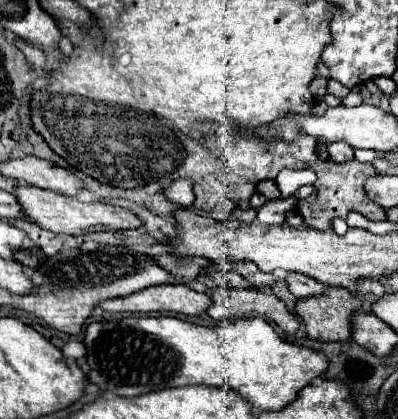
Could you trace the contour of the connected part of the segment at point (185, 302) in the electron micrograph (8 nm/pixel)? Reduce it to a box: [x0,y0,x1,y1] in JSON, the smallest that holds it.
[100,285,212,317]

